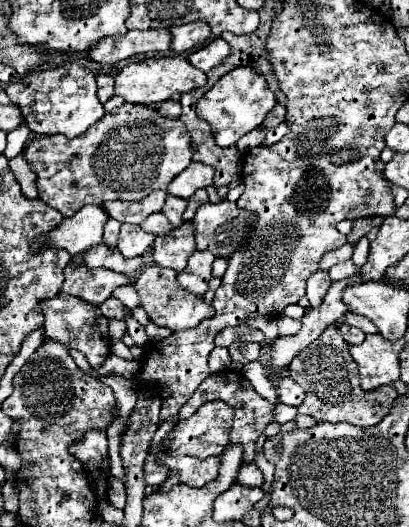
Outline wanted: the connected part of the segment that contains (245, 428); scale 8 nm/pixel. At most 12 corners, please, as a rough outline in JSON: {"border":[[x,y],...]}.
{"border":[[215,372],[199,384],[177,418],[221,398],[237,410],[231,440],[253,462],[257,436],[273,404],[241,372]]}

